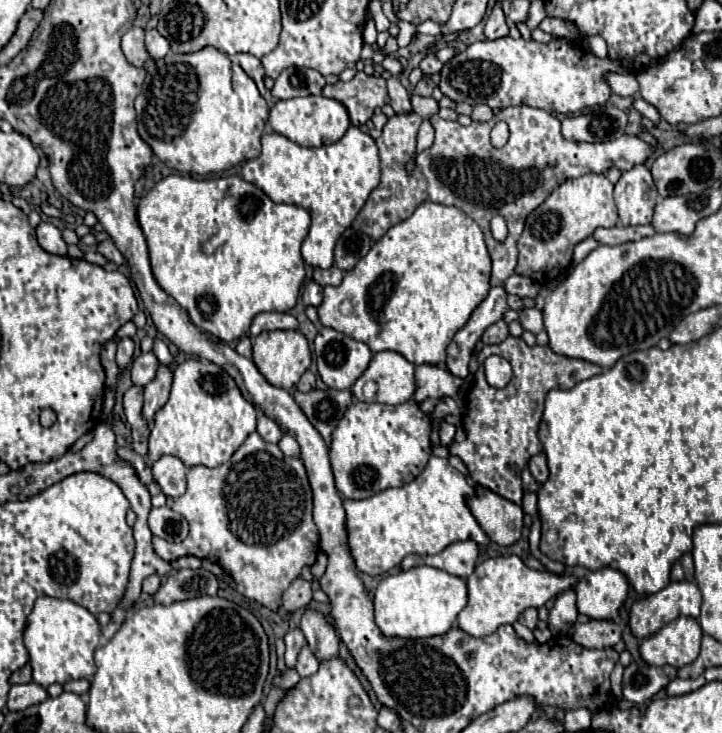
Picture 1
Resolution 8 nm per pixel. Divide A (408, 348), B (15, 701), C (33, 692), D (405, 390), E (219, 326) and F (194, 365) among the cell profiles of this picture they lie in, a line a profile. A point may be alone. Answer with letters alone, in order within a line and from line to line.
A
B C
D
E
F

